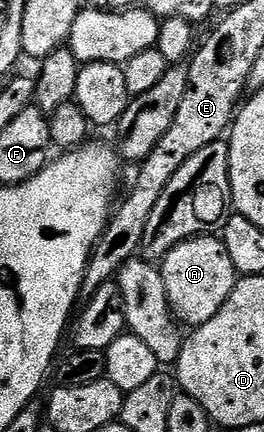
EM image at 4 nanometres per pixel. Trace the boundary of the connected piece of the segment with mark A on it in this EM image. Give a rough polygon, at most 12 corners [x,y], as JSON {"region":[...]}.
{"region":[[191,237],[159,266],[177,322],[204,325],[238,274],[223,240]]}

